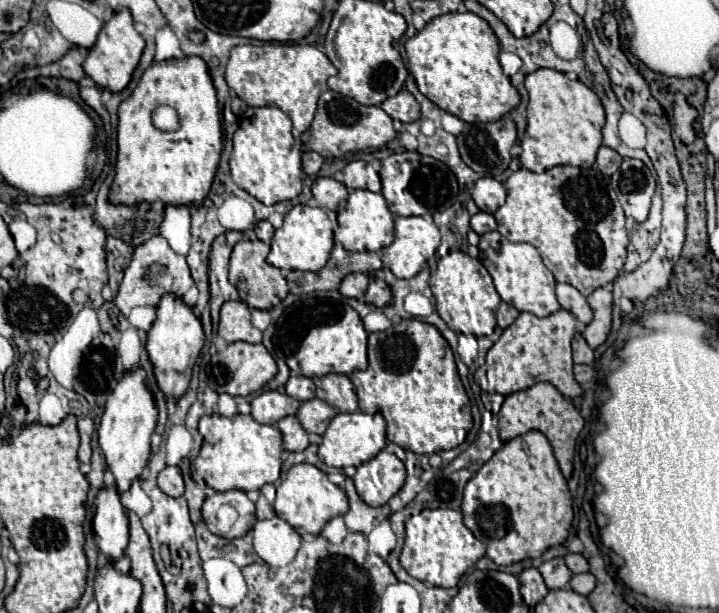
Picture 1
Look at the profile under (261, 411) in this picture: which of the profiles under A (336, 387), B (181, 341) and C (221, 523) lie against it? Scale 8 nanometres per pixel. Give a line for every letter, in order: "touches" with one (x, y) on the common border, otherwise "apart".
A: apart
B: apart
C: apart

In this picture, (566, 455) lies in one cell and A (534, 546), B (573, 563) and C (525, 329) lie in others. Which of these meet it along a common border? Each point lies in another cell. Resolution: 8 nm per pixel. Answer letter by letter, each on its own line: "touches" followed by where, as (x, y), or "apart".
A: touches (549, 443)
B: apart
C: touches (538, 383)

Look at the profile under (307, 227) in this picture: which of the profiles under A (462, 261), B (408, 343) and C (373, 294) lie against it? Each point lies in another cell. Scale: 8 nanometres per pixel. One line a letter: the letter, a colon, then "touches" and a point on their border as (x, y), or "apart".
A: apart
B: apart
C: apart

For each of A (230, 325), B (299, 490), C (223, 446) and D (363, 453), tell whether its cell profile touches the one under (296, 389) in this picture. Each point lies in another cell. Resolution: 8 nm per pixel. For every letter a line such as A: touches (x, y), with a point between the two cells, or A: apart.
A: apart
B: apart
C: apart
D: apart

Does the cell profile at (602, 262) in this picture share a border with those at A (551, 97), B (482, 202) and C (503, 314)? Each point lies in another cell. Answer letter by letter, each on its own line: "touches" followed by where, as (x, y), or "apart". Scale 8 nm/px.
A: touches (556, 165)
B: touches (504, 201)
C: apart

